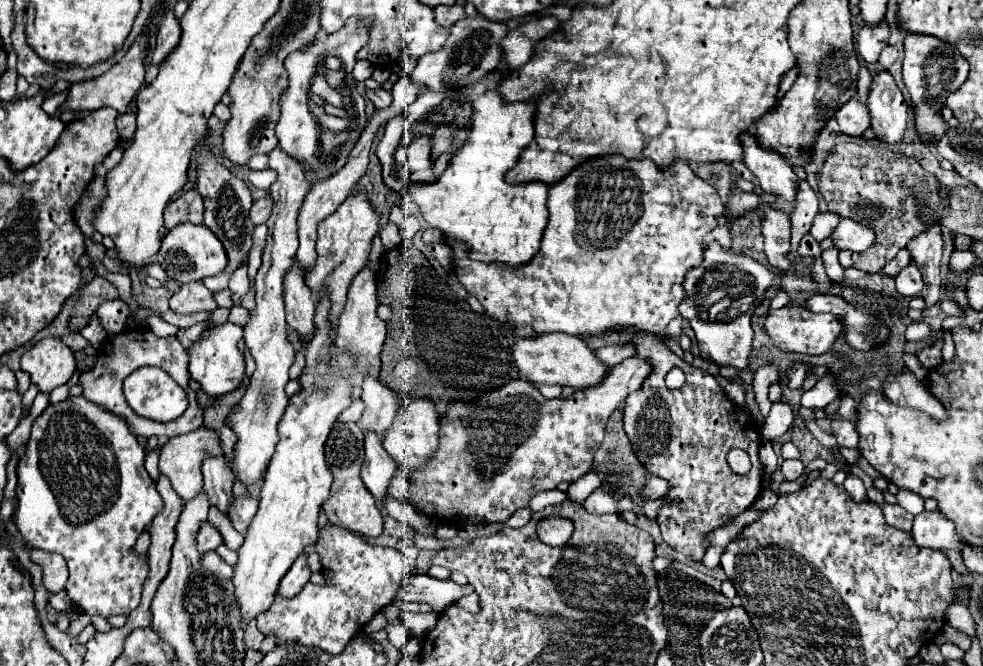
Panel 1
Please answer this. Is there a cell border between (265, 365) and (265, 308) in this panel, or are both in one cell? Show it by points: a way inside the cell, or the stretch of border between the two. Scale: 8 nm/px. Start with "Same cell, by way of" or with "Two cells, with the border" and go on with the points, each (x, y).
Same cell, by way of (256, 354)

